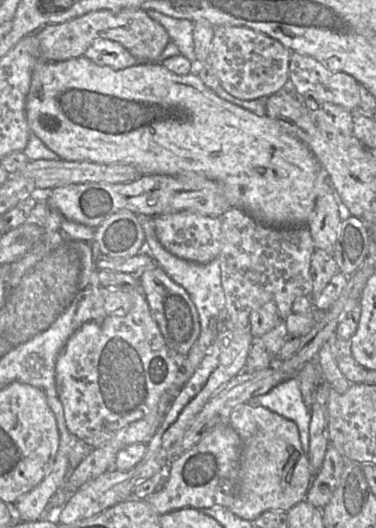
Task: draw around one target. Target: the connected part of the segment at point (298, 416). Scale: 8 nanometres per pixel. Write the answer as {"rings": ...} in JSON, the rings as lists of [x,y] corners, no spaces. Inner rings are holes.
{"rings":[[[296,378],[281,383],[267,395],[250,400],[247,405],[266,408],[294,422],[299,431],[302,448],[307,455],[309,452],[309,424],[311,416],[303,401]]]}

